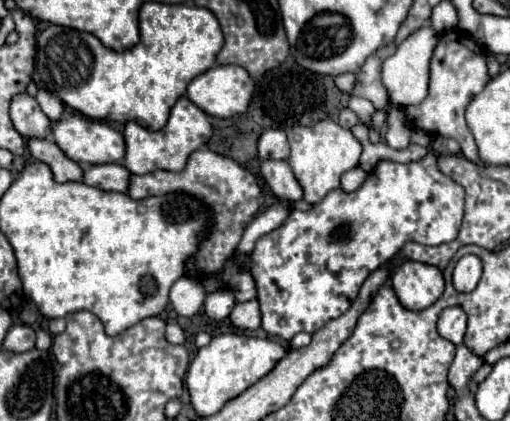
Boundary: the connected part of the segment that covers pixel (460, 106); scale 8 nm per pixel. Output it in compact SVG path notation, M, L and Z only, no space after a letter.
M448 32L442 34L438 38L438 44L434 48L432 60L430 60L430 90L428 96L418 104L418 106L406 106L406 120L412 128L424 130L428 134L438 134L444 138L454 138L460 148L462 154L470 160L470 162L480 162L478 158L478 148L476 142L466 126L464 120L464 110L470 104L470 100L482 92L482 88L490 82L490 74L488 74L488 66L486 66L486 58L482 48L468 38L462 32Z

